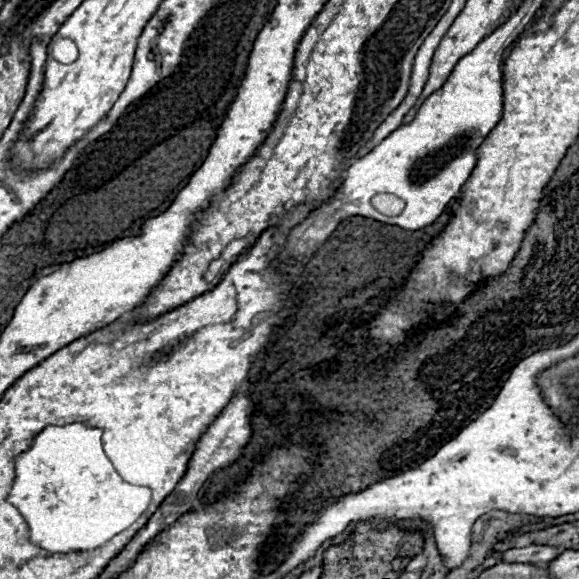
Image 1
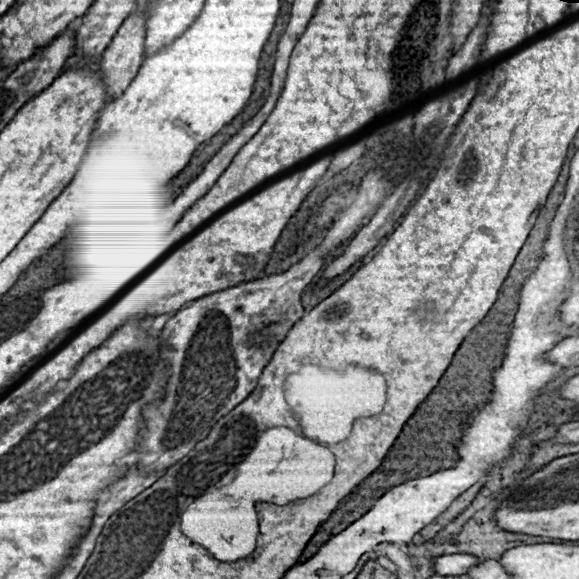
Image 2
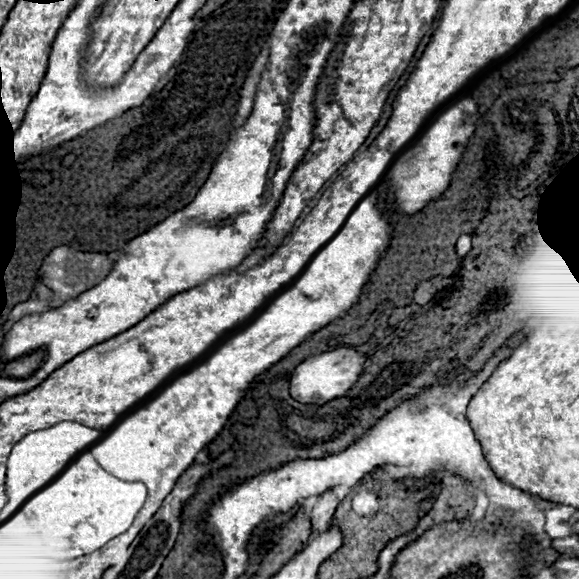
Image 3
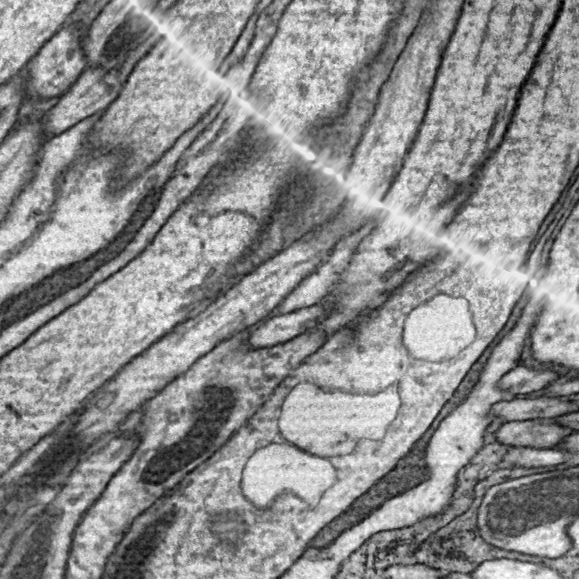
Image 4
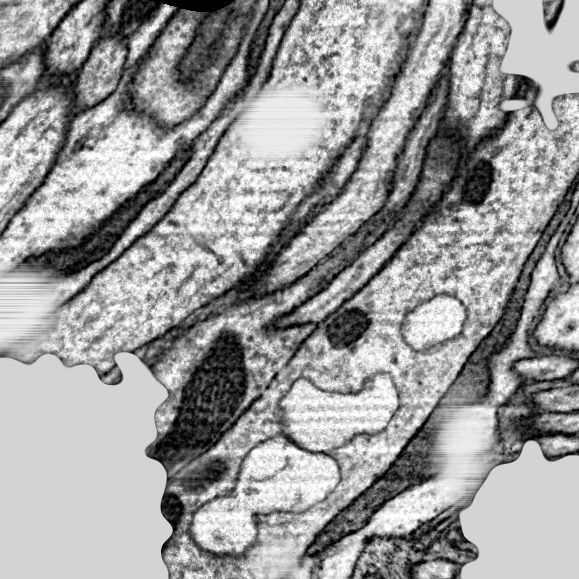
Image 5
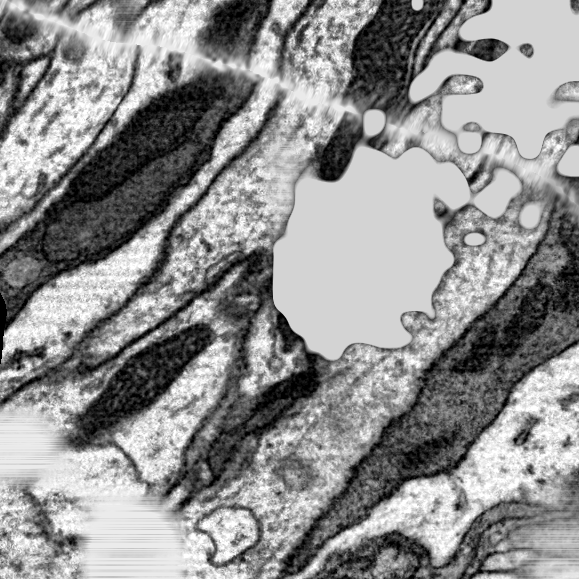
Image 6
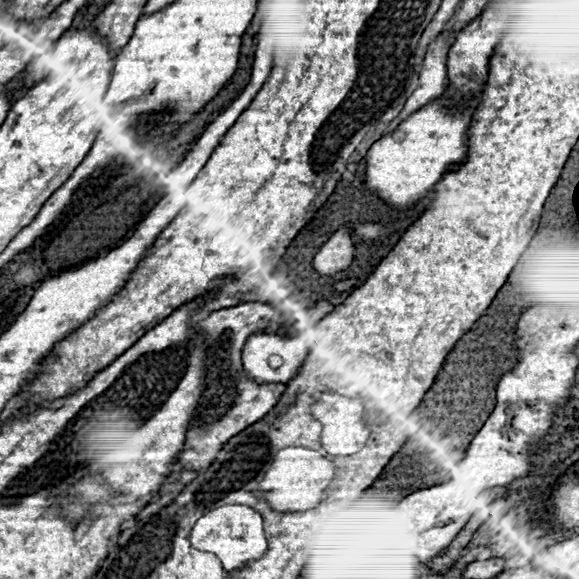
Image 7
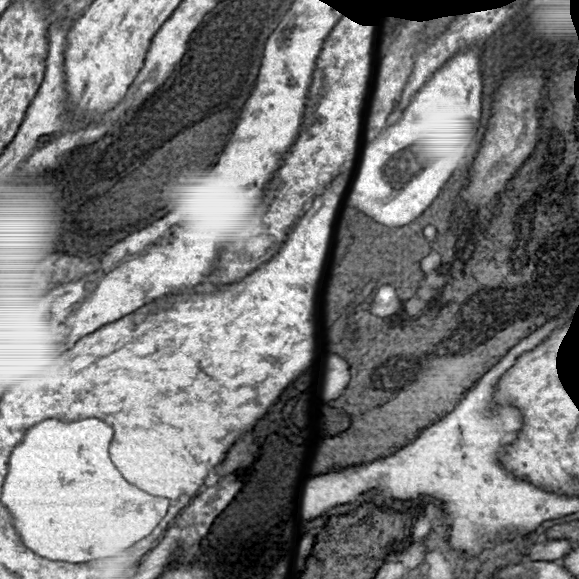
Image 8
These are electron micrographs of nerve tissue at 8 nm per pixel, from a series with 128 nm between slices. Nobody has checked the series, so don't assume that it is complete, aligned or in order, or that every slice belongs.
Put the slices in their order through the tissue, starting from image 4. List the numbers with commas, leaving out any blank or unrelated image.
4, 5, 2, 7, 6, 1, 8, 3

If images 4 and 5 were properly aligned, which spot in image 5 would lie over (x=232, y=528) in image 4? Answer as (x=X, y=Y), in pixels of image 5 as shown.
(x=227, y=524)

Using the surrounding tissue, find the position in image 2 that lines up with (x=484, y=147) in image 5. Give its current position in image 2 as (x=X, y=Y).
(x=474, y=133)

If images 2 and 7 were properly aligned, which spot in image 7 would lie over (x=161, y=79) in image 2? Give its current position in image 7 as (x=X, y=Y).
(x=148, y=63)

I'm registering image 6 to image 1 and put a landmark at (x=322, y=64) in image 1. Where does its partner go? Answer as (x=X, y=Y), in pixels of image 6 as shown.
(x=317, y=62)

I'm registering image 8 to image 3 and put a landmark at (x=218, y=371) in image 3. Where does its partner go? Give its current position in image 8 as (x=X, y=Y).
(x=256, y=389)

